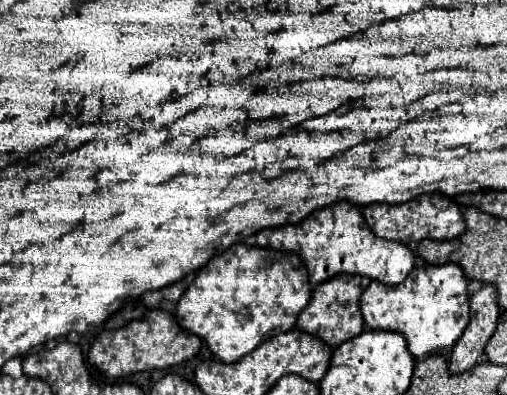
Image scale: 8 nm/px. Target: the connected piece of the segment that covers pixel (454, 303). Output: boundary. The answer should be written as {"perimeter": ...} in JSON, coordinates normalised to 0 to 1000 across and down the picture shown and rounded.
{"perimeter":[[[901,668],[819,673],[811,694],[783,724],[732,714],[708,765],[716,815],[732,835],[767,835],[799,856],[803,886],[819,906],[886,881],[901,866],[925,815],[921,704]]]}

